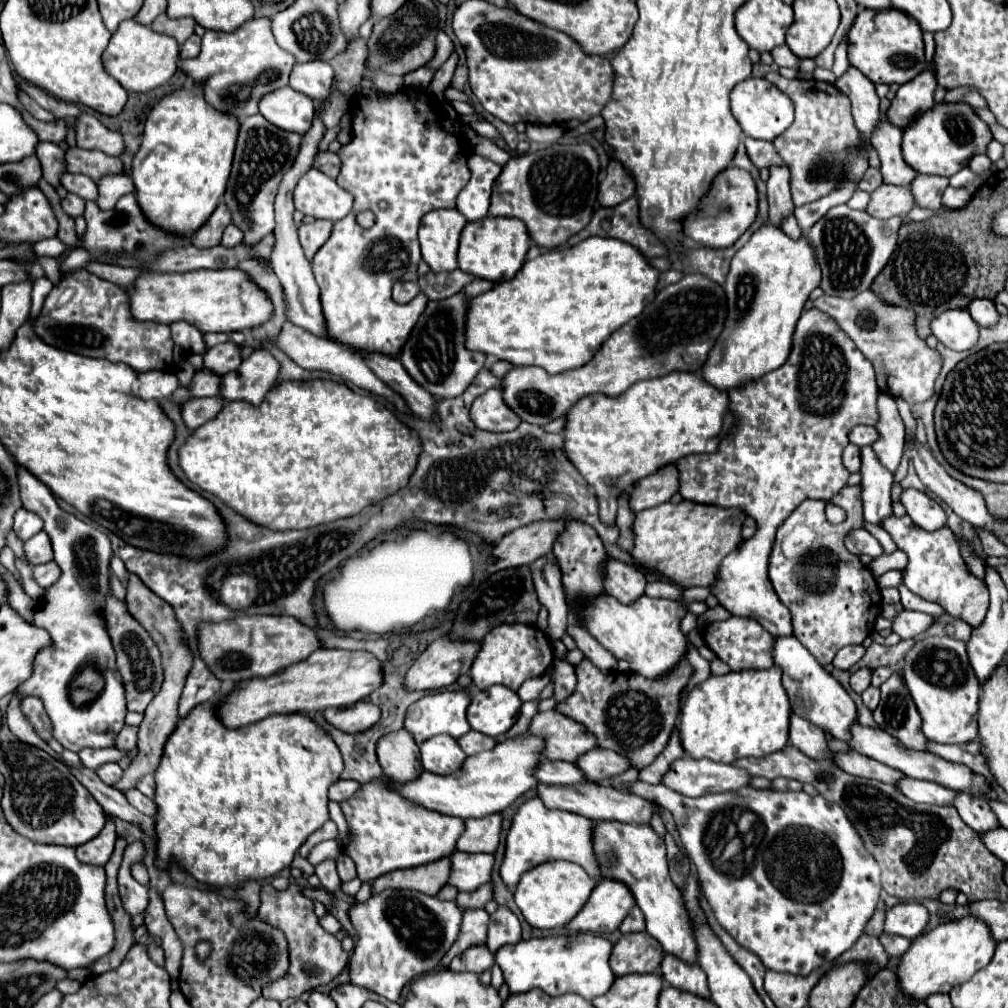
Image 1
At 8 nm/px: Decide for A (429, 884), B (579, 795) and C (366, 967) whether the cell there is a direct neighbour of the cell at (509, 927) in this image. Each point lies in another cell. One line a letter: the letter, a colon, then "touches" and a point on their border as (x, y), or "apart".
A: apart
B: apart
C: apart

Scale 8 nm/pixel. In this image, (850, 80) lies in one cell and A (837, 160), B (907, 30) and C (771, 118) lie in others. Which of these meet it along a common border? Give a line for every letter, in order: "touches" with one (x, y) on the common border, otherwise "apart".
A: touches (850, 110)
B: touches (862, 73)
C: apart

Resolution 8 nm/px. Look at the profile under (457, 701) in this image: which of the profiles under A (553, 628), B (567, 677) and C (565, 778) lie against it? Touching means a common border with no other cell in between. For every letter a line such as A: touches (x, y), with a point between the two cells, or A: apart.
A: apart
B: apart
C: apart

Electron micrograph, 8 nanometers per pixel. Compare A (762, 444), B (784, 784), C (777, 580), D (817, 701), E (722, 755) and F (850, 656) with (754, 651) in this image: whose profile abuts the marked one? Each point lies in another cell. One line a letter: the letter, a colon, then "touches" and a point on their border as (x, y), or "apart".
A: touches (758, 622)
B: apart
C: apart
D: touches (772, 652)
E: touches (752, 668)
F: apart

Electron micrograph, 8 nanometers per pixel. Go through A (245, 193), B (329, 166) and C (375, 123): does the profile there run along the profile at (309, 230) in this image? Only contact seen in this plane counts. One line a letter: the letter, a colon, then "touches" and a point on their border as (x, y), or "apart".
A: apart
B: apart
C: touches (324, 243)

